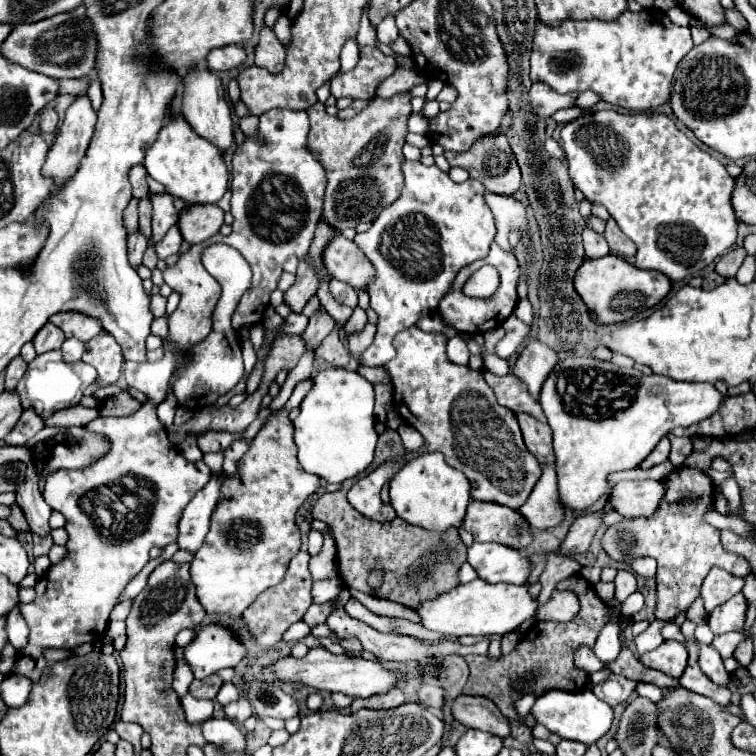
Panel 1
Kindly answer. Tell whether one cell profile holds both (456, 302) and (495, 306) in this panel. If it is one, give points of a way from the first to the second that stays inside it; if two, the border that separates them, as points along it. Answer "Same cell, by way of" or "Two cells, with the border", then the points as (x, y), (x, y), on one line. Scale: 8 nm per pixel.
Same cell, by way of (476, 312)

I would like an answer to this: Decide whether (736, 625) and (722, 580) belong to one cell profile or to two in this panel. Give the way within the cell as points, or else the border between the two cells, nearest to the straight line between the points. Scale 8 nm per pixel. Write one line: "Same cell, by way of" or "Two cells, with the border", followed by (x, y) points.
Two cells, with the border (709, 614), (716, 607), (718, 607), (718, 605), (725, 603), (734, 595), (737, 595), (738, 593), (742, 592)

